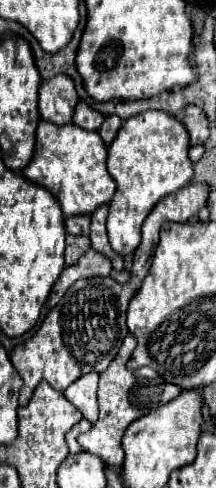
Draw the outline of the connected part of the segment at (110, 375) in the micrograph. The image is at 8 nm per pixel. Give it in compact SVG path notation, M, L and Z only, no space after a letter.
M128 335L124 339L124 345L120 347L118 355L114 357L114 361L108 365L108 369L104 373L100 373L100 387L98 387L98 403L100 403L100 417L98 421L92 425L92 429L88 433L80 433L78 443L84 451L96 453L104 459L106 465L112 467L122 467L122 459L124 459L124 451L122 451L122 435L126 431L126 427L136 421L142 415L148 415L150 411L158 409L160 405L172 401L176 395L180 395L180 387L166 383L154 369L148 367L140 367L136 371L130 371L126 367L132 351L136 347L136 337Z

